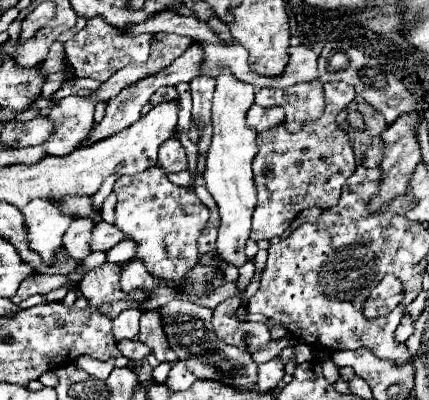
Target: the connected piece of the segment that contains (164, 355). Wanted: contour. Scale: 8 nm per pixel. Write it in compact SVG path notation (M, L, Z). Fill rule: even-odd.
M142 310L138 338L144 340L152 348L158 362L174 364L178 360L178 356L172 352L172 348L168 348L168 340L164 340L164 328L160 328L160 312Z

